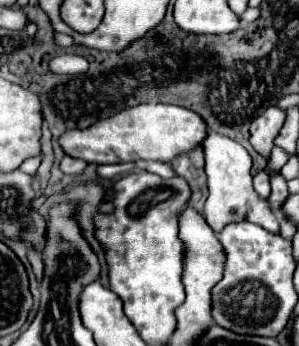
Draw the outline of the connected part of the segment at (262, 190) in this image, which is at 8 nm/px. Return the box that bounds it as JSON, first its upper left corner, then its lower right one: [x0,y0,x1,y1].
[254,171,270,197]

